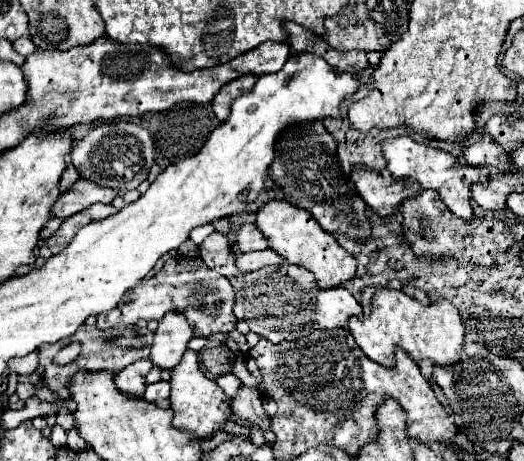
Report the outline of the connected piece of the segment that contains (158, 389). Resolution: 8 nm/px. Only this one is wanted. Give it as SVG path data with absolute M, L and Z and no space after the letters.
M159 380L155 384L149 384L147 390L145 390L145 398L149 402L159 402L159 404L167 402L167 398L169 398L169 382Z

